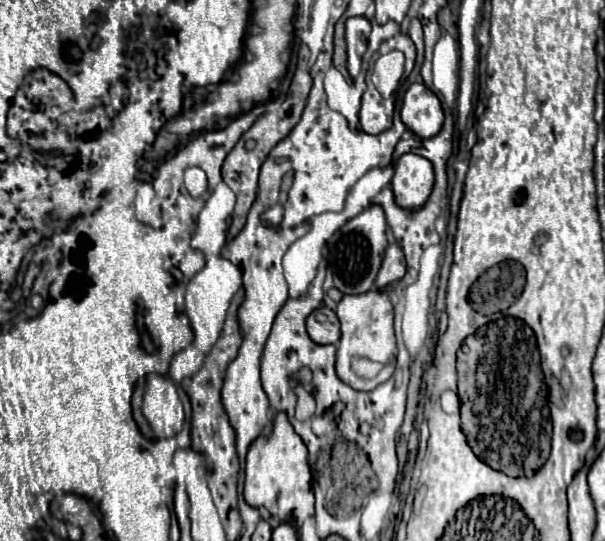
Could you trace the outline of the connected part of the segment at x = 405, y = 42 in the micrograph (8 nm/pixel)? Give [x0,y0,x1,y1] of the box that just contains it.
[379,32,415,74]

